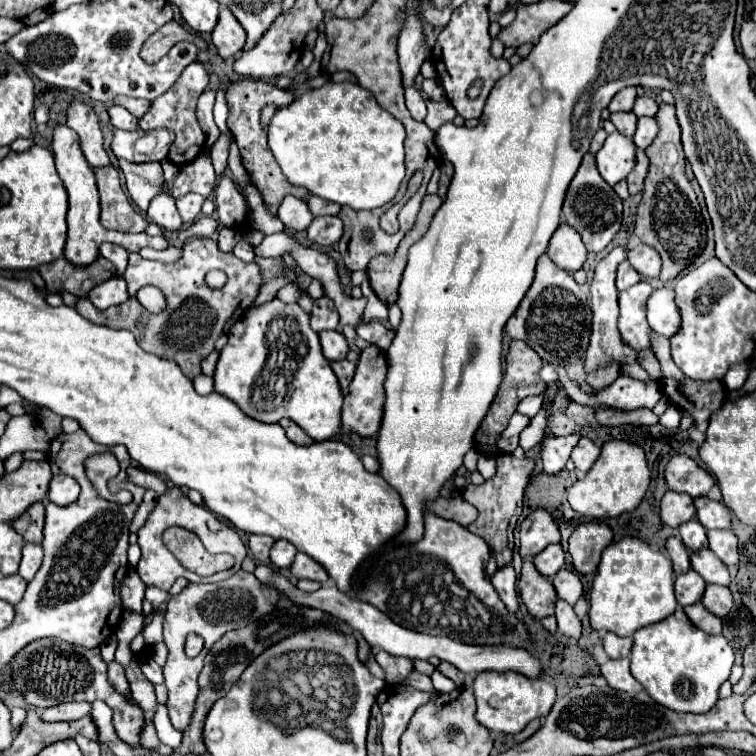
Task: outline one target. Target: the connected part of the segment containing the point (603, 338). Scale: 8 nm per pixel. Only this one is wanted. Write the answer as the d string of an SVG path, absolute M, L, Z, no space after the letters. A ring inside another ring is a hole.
M614 247L606 259L602 259L596 265L596 275L594 281L590 285L590 293L592 293L592 335L590 335L590 345L586 351L586 371L588 369L596 369L596 365L604 365L604 361L616 361L620 365L626 363L626 367L622 367L622 373L632 373L632 377L640 379L640 381L650 381L650 375L638 365L636 361L636 353L628 353L628 349L624 349L624 345L620 345L620 333L616 329L616 317L618 317L618 293L616 293L616 267L626 259L626 249L624 247Z

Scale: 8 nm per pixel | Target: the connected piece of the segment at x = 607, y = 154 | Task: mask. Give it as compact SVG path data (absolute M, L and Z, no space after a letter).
M614 131L606 137L602 149L596 153L596 165L600 175L608 185L614 185L634 169L636 165L636 145L632 139Z

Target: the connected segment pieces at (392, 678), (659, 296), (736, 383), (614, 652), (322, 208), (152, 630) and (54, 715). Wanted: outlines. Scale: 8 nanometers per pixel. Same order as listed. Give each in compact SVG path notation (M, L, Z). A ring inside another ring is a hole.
M382 649L378 653L374 653L374 659L386 671L386 683L388 685L402 683L408 677L408 673L414 669L412 661L408 657L396 657L396 655L390 655Z
M662 287L652 293L648 299L648 323L652 329L666 339L678 333L680 329L680 309L674 303L674 289Z
M750 363L748 365L732 365L732 369L724 375L724 387L728 391L736 391L740 389L740 385L744 385L746 377L748 377L748 369L750 369Z
M616 633L604 635L604 651L610 659L628 657L630 649L632 649L632 637L618 637Z
M312 195L308 199L308 207L310 207L312 215L316 215L316 217L318 215L338 215L338 211L340 211L340 205L332 205L332 201L324 201L316 195Z
M158 611L158 613L154 613L152 623L149 623L146 629L142 631L145 641L145 648L141 652L143 656L149 655L150 645L154 645L154 643L159 643L163 640L163 621L164 613Z
M60 703L44 709L40 719L42 721L74 721L88 715L90 709L92 709L90 703Z

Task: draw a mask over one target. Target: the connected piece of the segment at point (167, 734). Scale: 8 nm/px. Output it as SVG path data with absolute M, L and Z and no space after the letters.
M158 703L156 711L154 711L154 717L152 717L152 723L156 727L156 733L160 737L160 741L172 749L176 749L182 741L182 733L176 731L168 719L168 711L166 711L166 705L164 703Z

